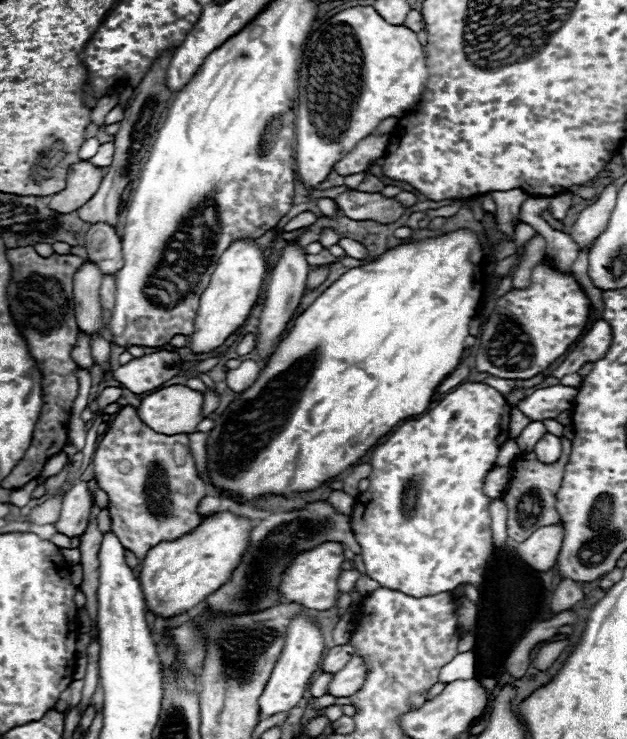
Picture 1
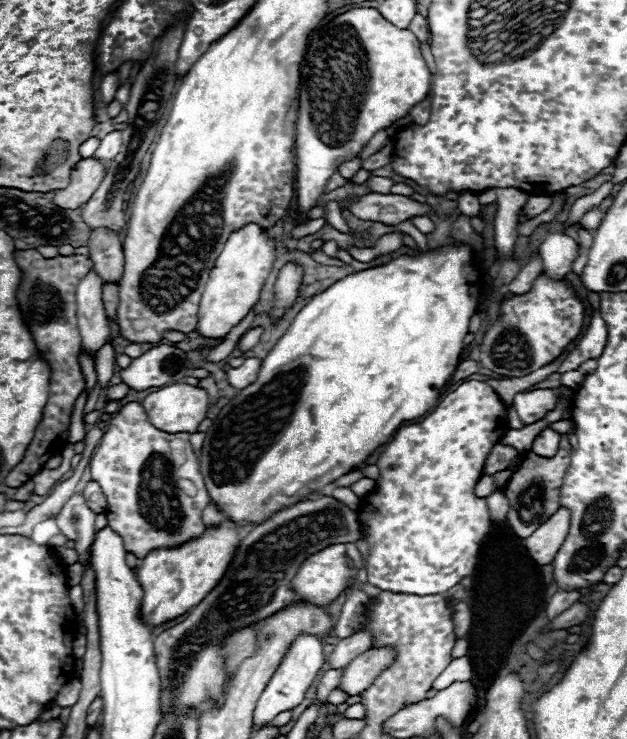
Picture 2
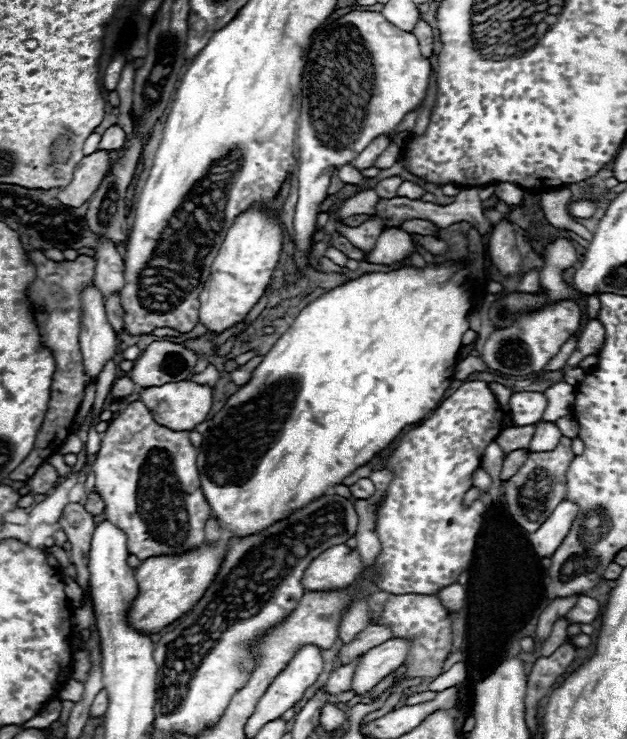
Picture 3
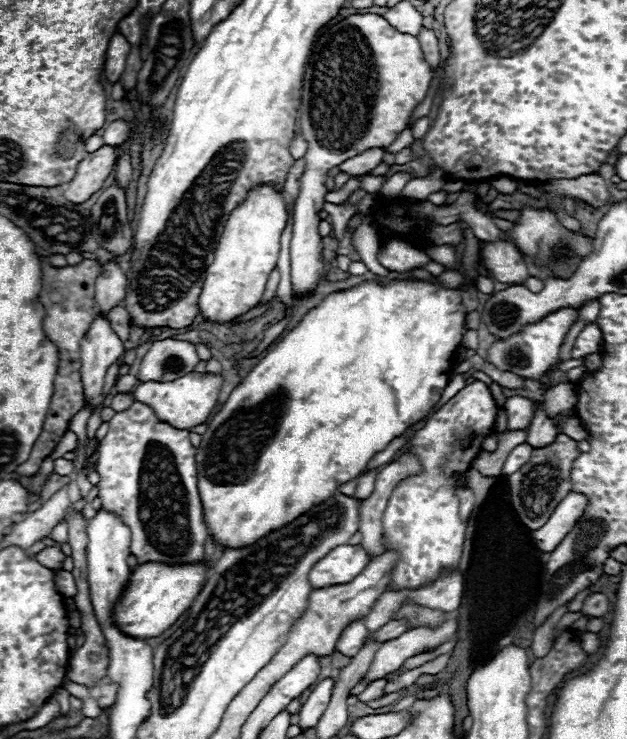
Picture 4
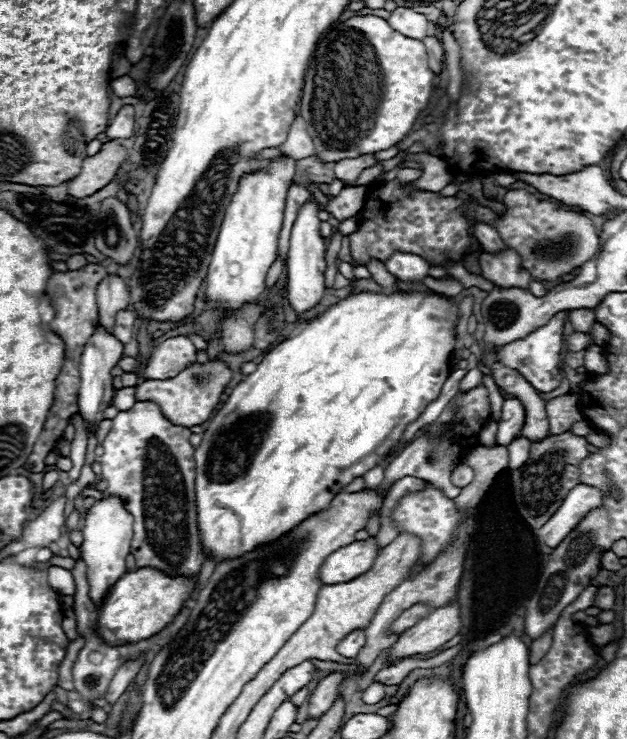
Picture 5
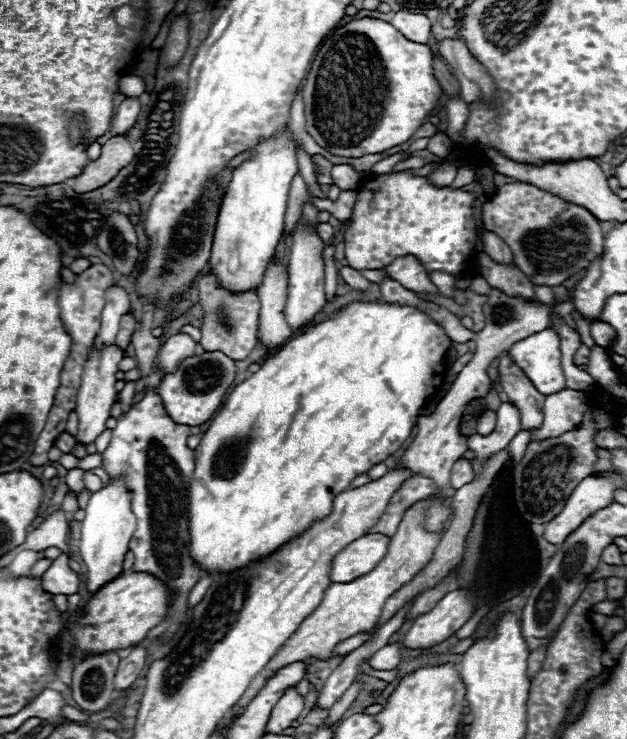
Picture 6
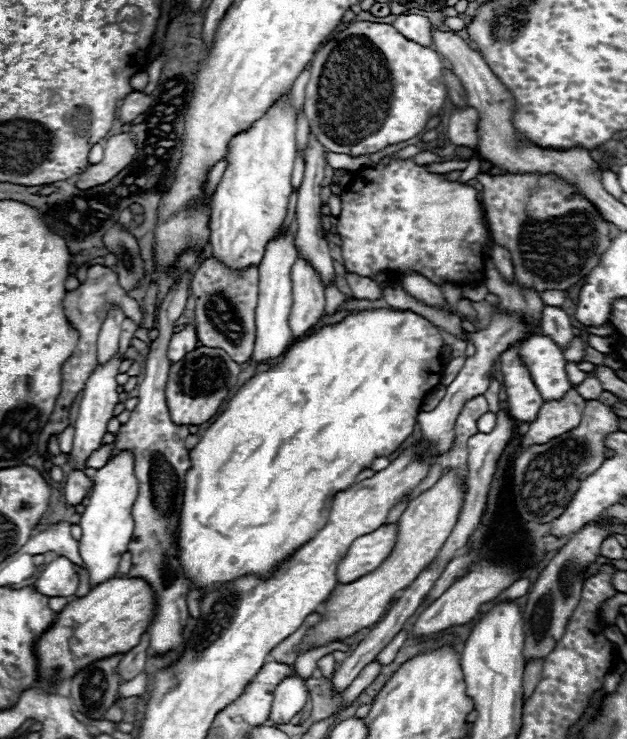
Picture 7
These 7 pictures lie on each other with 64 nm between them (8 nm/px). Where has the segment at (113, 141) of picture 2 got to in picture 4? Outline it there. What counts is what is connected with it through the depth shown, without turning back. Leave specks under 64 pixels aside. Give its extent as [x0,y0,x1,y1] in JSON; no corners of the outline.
[102,120,130,146]

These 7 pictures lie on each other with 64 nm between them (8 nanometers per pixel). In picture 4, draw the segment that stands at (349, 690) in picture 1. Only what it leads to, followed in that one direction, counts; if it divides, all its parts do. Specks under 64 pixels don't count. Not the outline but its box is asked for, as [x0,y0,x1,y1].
[362,616,458,684]

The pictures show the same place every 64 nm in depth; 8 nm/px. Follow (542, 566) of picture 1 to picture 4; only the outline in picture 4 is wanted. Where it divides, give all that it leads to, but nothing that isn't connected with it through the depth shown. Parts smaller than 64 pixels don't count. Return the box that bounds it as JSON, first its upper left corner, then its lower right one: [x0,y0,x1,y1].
[532,494,588,552]

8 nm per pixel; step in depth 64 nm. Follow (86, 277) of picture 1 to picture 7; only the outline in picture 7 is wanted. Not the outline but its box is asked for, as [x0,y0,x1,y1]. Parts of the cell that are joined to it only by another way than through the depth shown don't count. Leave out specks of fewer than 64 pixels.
[72,354,122,462]

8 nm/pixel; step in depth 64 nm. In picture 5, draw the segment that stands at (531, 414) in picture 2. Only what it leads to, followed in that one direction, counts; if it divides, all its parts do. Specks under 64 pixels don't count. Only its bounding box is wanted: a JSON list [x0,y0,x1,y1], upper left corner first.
[496,398,526,446]

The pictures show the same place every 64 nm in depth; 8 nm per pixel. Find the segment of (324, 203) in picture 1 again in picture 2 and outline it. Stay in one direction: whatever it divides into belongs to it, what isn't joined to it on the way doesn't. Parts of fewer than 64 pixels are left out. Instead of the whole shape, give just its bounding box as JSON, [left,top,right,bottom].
[324,202,348,232]

